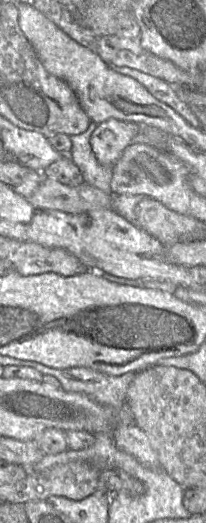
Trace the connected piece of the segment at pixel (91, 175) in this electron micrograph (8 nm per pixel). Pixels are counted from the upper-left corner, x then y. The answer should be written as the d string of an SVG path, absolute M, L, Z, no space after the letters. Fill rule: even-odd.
M91 122L83 133L70 136L72 147L69 152L69 158L79 168L85 184L114 195L110 188L113 167L101 165L97 161L90 145L91 135L97 125L95 122Z

